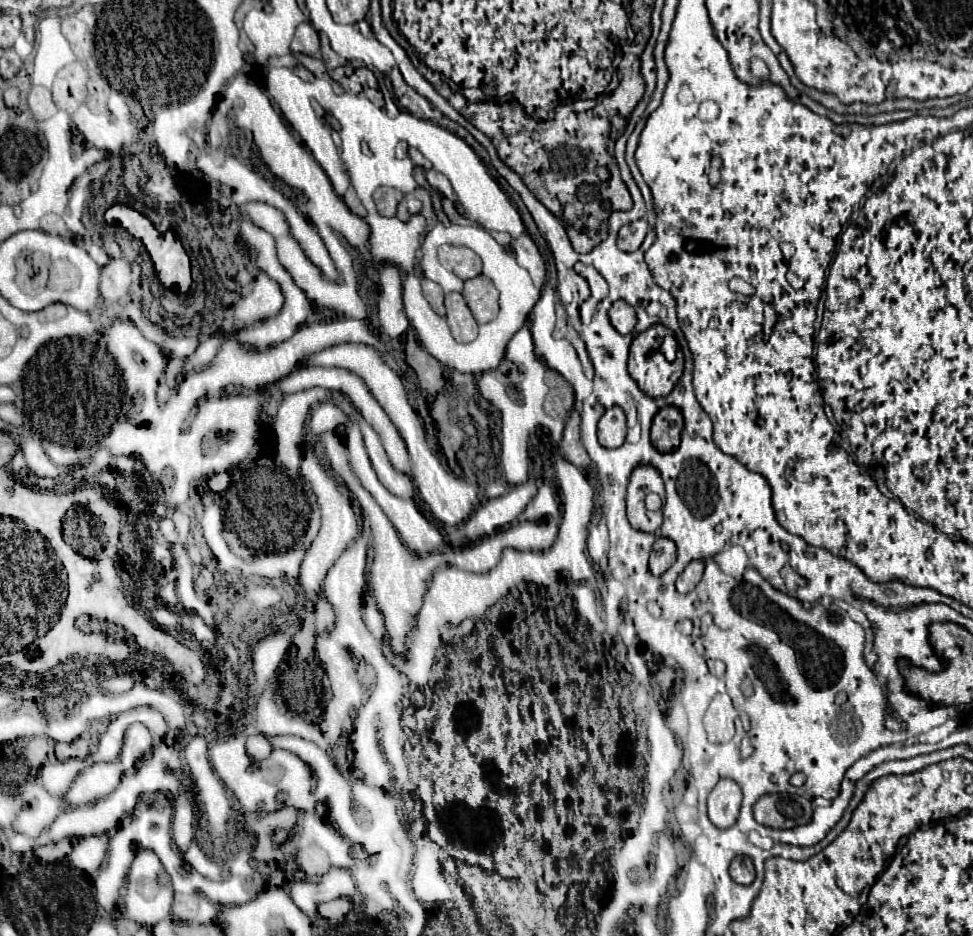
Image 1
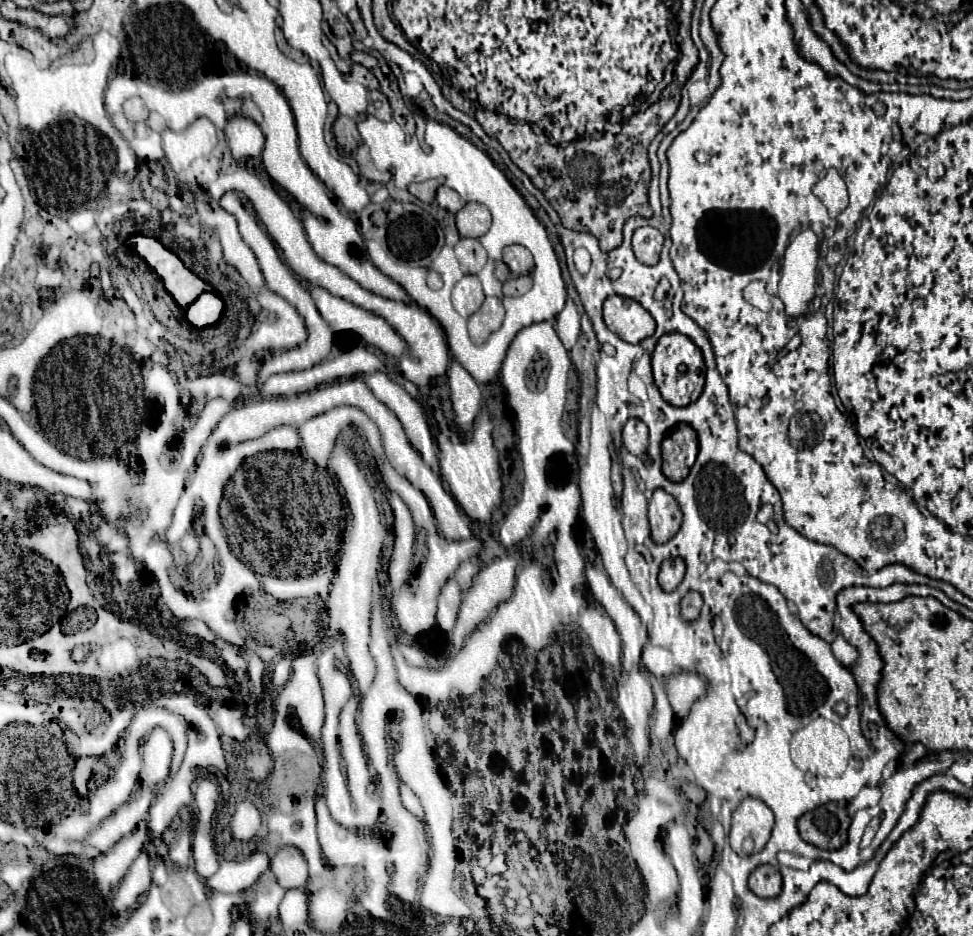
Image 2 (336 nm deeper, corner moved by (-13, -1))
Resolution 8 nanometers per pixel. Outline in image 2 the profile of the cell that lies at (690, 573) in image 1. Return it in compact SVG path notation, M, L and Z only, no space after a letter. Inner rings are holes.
M689 591L689 593L683 597L683 601L681 601L681 615L683 615L683 619L687 619L687 621L697 619L699 613L701 613L701 607L703 607L703 597L701 597L701 593Z

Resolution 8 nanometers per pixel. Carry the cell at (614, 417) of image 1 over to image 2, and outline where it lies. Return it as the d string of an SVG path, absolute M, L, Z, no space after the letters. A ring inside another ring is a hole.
M629 419L623 427L623 445L629 453L641 455L647 449L647 425L641 419Z

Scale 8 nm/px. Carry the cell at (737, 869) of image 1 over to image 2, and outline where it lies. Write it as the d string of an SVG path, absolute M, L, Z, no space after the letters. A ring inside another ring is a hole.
M759 865L749 875L749 889L757 897L775 897L781 893L781 873L773 865Z

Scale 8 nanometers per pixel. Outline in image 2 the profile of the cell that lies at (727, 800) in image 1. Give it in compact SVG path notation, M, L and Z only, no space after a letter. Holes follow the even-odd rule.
M747 797L733 811L729 843L735 849L735 853L743 855L741 845L747 837L751 837L755 843L753 851L759 851L767 843L771 829L773 829L773 811L763 801L755 797Z

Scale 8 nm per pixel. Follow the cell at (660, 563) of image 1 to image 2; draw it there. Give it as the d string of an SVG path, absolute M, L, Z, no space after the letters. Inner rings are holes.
M671 557L661 563L659 585L663 591L673 591L685 577L685 561L681 557Z

